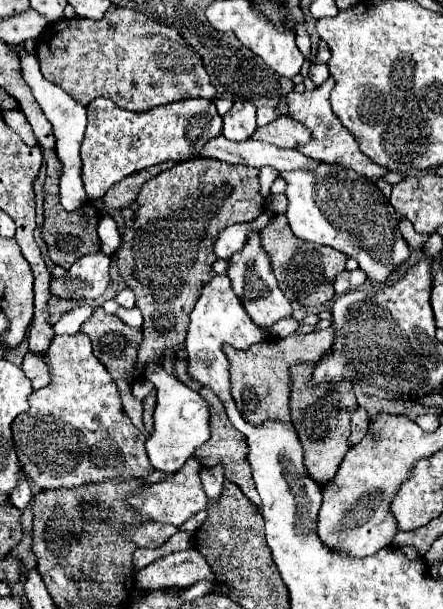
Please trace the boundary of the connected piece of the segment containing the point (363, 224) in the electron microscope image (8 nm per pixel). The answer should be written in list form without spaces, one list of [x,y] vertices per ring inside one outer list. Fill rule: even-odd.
[[[322,163],[316,171],[304,171],[304,169],[284,171],[280,173],[280,177],[286,181],[284,195],[288,197],[288,211],[286,211],[288,225],[292,233],[302,241],[330,245],[336,251],[354,257],[372,281],[386,281],[388,275],[410,257],[410,249],[402,233],[398,231],[398,215],[392,207],[388,207],[390,203],[384,197],[384,193],[376,187],[376,181],[358,175],[348,167],[330,165],[330,163]]]

